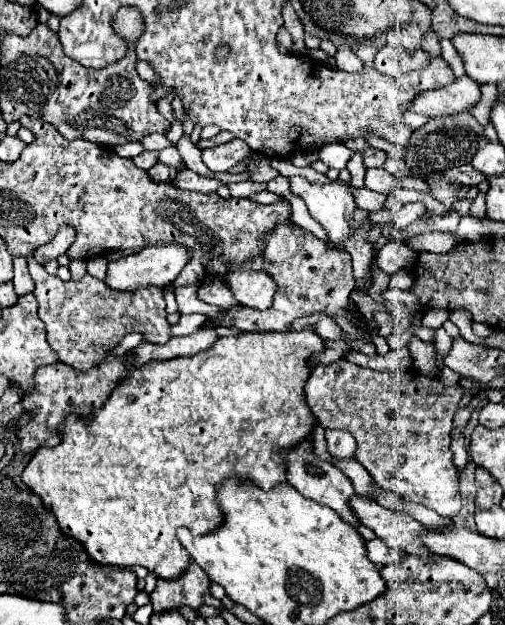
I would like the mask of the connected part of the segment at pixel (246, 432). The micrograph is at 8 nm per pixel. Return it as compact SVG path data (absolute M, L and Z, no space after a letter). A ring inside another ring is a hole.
M308 326L300 332L242 332L240 336L228 336L228 338L218 338L214 348L210 352L200 352L198 356L192 358L178 358L178 360L168 360L168 362L154 362L146 364L142 372L136 372L110 396L110 400L94 414L94 420L90 424L66 424L66 440L58 444L58 448L40 448L32 460L28 462L22 480L28 488L32 488L34 494L42 498L42 504L50 508L50 512L56 518L56 524L60 532L68 538L78 540L84 550L88 552L88 558L94 564L112 564L112 566L144 566L148 572L154 572L156 578L162 580L176 580L182 576L190 564L188 552L182 548L176 530L180 526L186 526L188 530L196 532L198 536L208 534L216 530L224 520L222 512L218 508L216 500L216 488L218 484L224 484L228 478L236 476L240 480L248 480L254 486L262 490L272 490L276 484L288 482L286 480L286 452L290 448L296 448L300 442L310 440L314 434L314 424L316 416L306 404L304 396L304 384L310 378L310 356L318 354L324 350L322 338L316 334L314 326Z

